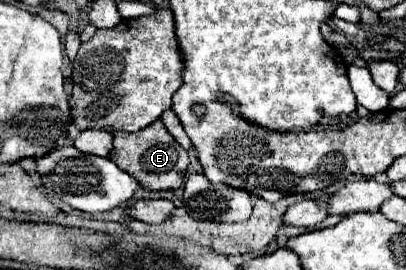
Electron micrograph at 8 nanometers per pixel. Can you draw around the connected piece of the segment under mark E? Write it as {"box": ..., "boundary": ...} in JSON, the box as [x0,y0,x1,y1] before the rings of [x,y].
{"box":[109,120,189,190],"boundary":[[[155,120],[153,124],[133,134],[115,132],[113,136],[115,136],[113,140],[115,146],[113,146],[113,154],[109,154],[109,160],[113,160],[121,170],[133,174],[137,182],[141,182],[141,186],[149,190],[175,190],[183,184],[189,166],[189,156],[165,130],[161,120]]]}

